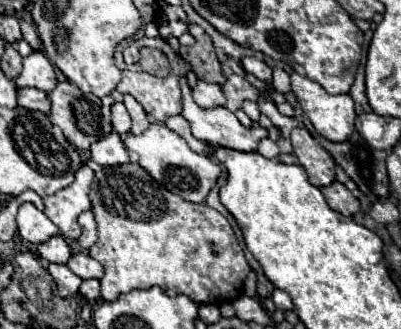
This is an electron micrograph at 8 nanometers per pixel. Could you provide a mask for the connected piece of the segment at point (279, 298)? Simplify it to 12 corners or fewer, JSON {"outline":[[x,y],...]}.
{"outline":[[284,290],[272,292],[276,308],[292,310],[292,300]]}

